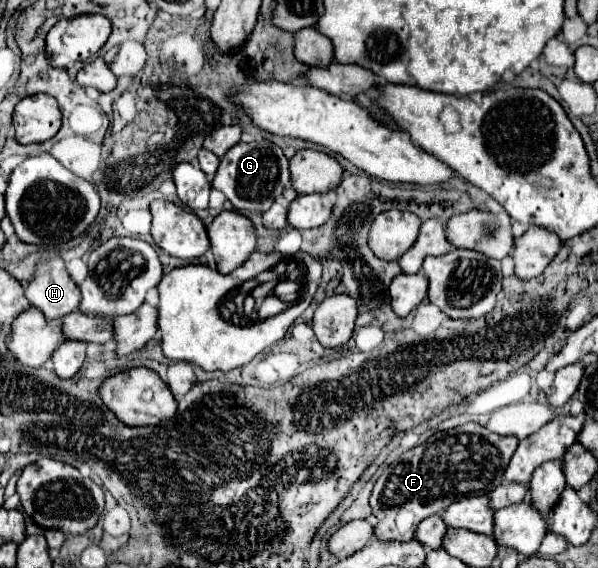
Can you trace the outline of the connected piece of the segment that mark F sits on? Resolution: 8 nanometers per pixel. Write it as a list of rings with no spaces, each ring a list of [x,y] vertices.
[[[466,423],[444,433],[434,433],[426,443],[402,453],[382,471],[370,495],[372,517],[376,517],[374,539],[406,543],[414,537],[414,527],[422,519],[440,513],[442,507],[462,497],[494,491],[516,447],[516,437],[502,437],[478,423]]]

